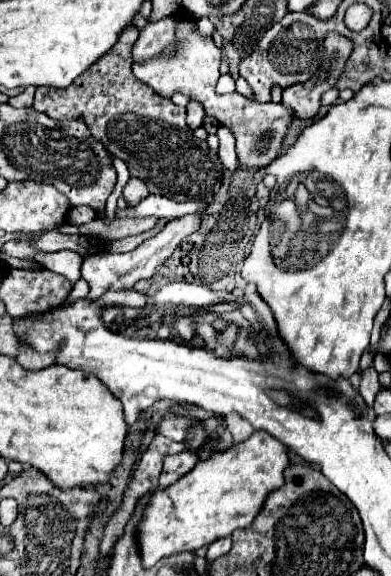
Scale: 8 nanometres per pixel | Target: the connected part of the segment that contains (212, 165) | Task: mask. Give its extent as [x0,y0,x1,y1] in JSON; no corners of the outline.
[34,25,222,201]

